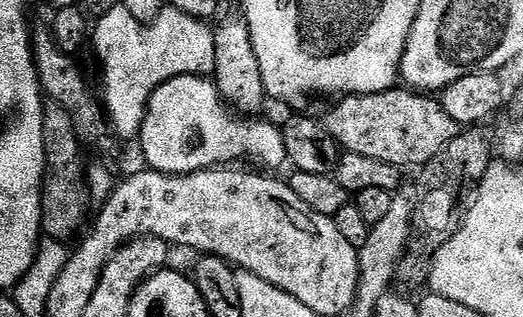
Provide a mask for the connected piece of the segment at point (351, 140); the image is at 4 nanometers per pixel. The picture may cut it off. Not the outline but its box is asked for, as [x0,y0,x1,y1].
[323,86,459,170]

